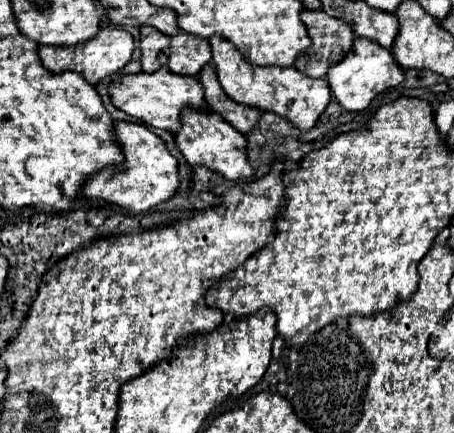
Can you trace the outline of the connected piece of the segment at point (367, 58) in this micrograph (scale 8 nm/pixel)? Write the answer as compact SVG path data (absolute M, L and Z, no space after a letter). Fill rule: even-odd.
M356 37L350 53L328 71L326 79L328 79L328 85L334 93L334 97L346 111L362 111L370 105L370 101L376 95L384 93L390 87L398 87L404 81L404 69L396 63L394 55L388 49L376 45L376 41Z

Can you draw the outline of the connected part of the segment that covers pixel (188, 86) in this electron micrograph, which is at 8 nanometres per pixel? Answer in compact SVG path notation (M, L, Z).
M158 69L154 73L136 73L136 75L120 75L112 81L108 87L112 103L128 113L130 117L158 129L166 129L170 133L176 133L180 129L180 113L184 107L202 111L206 107L204 101L204 89L196 77L176 75L168 69Z

